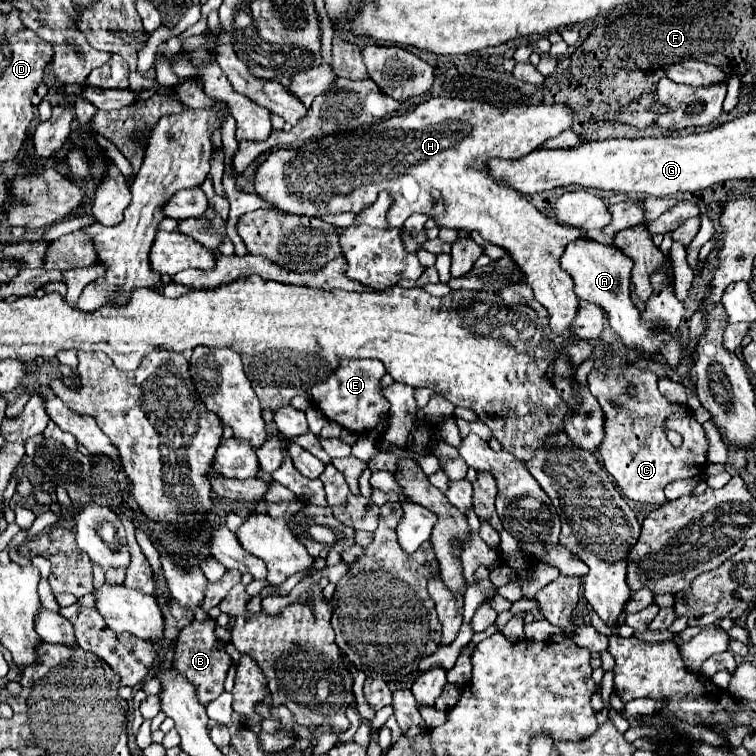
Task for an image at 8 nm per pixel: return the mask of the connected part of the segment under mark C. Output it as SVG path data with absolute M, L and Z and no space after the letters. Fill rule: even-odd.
M599 366L589 374L589 390L597 396L603 412L605 412L605 438L601 448L601 464L603 468L615 478L623 496L633 500L635 504L665 504L663 488L679 478L691 478L705 472L705 452L707 452L707 438L701 424L693 418L693 412L687 406L671 404L663 398L657 390L657 374L651 370L641 370L639 366L623 366L623 368L605 368ZM635 386L635 396L627 396L623 388ZM667 430L675 430L683 436L681 446L673 446L667 440Z

